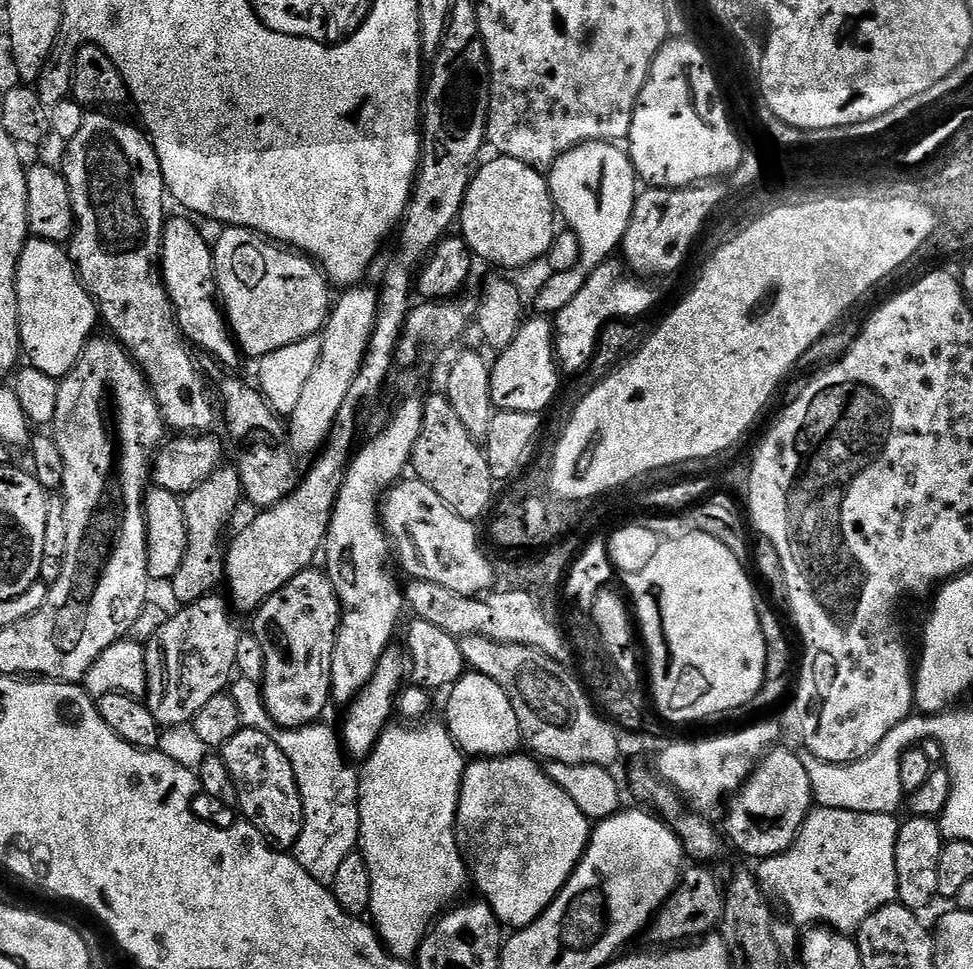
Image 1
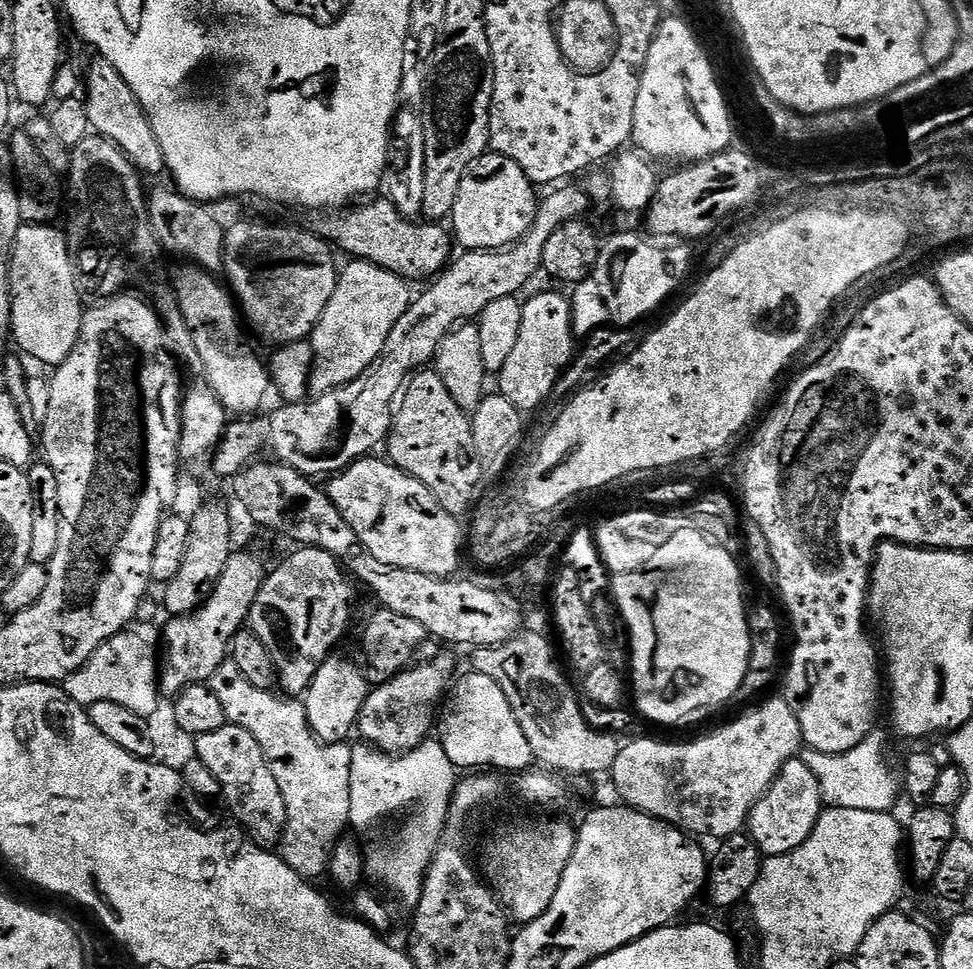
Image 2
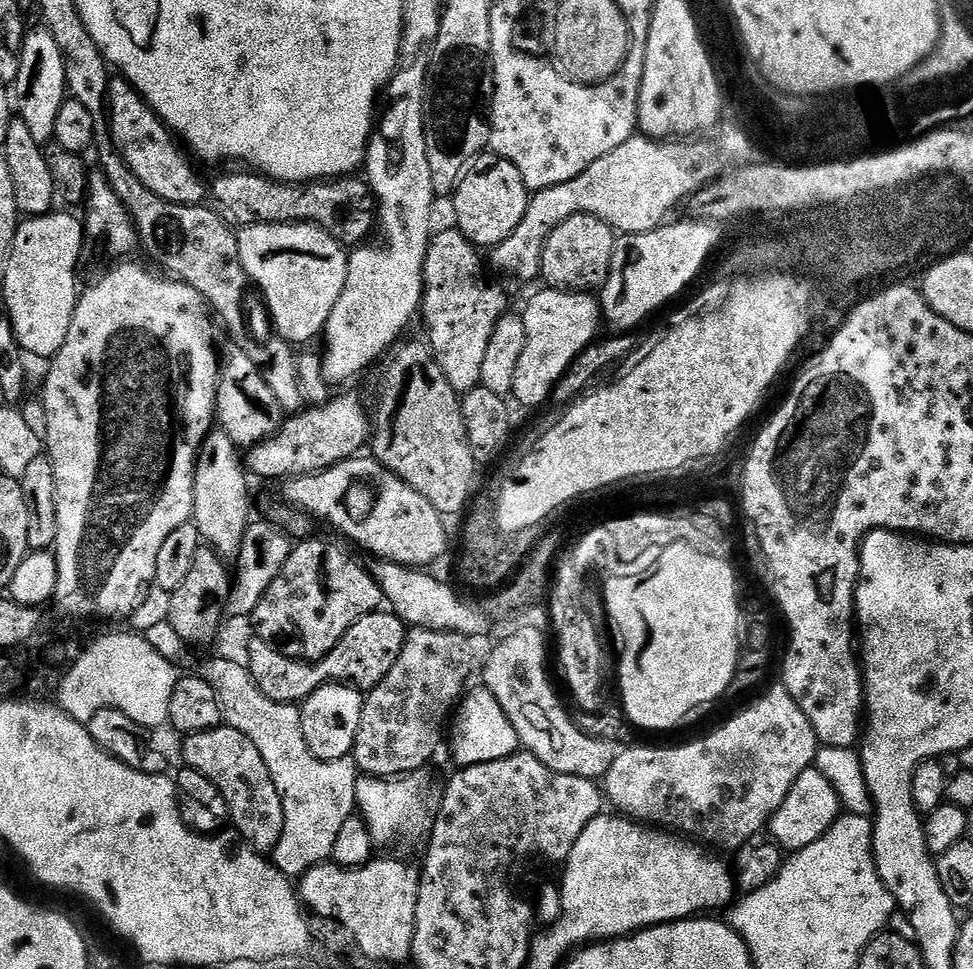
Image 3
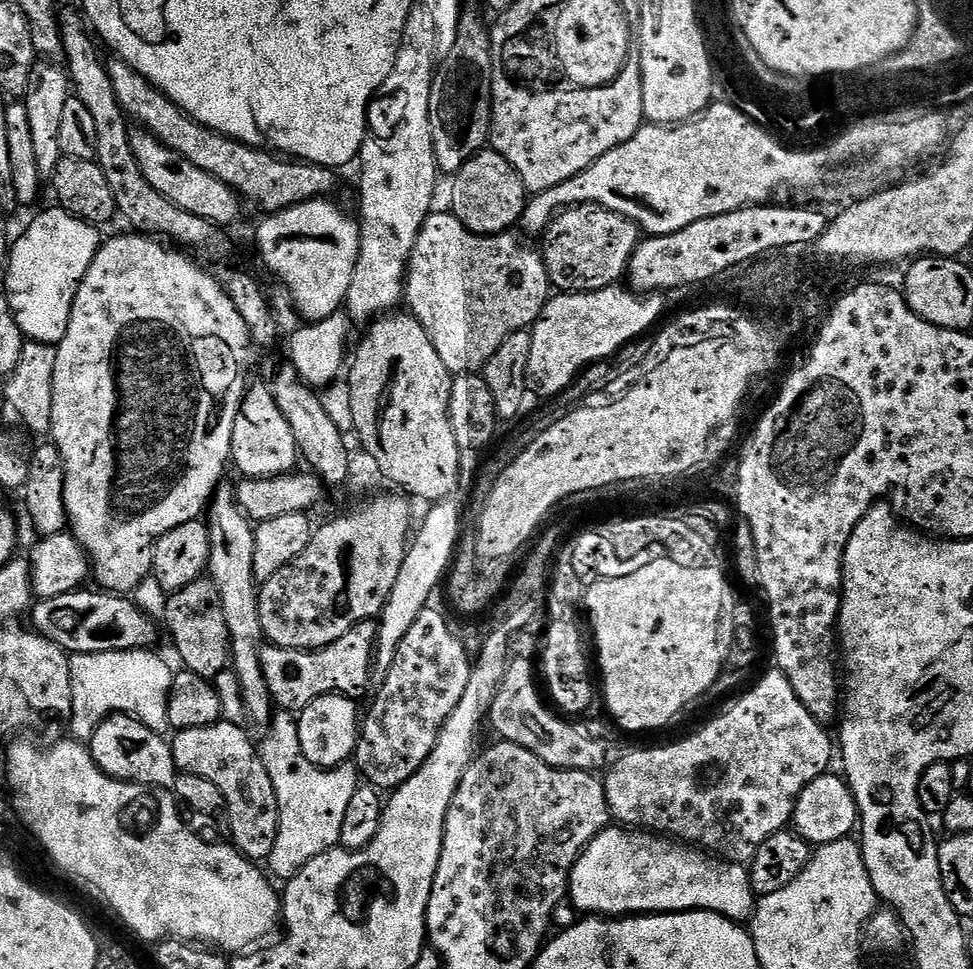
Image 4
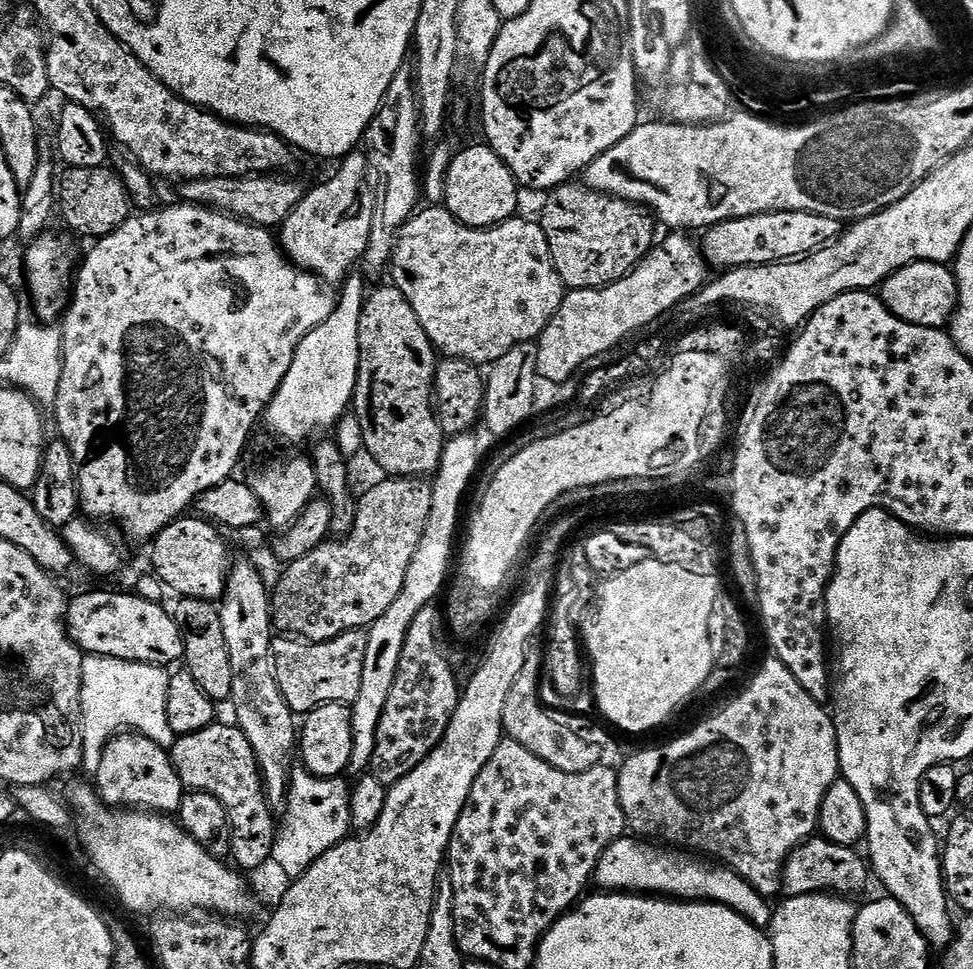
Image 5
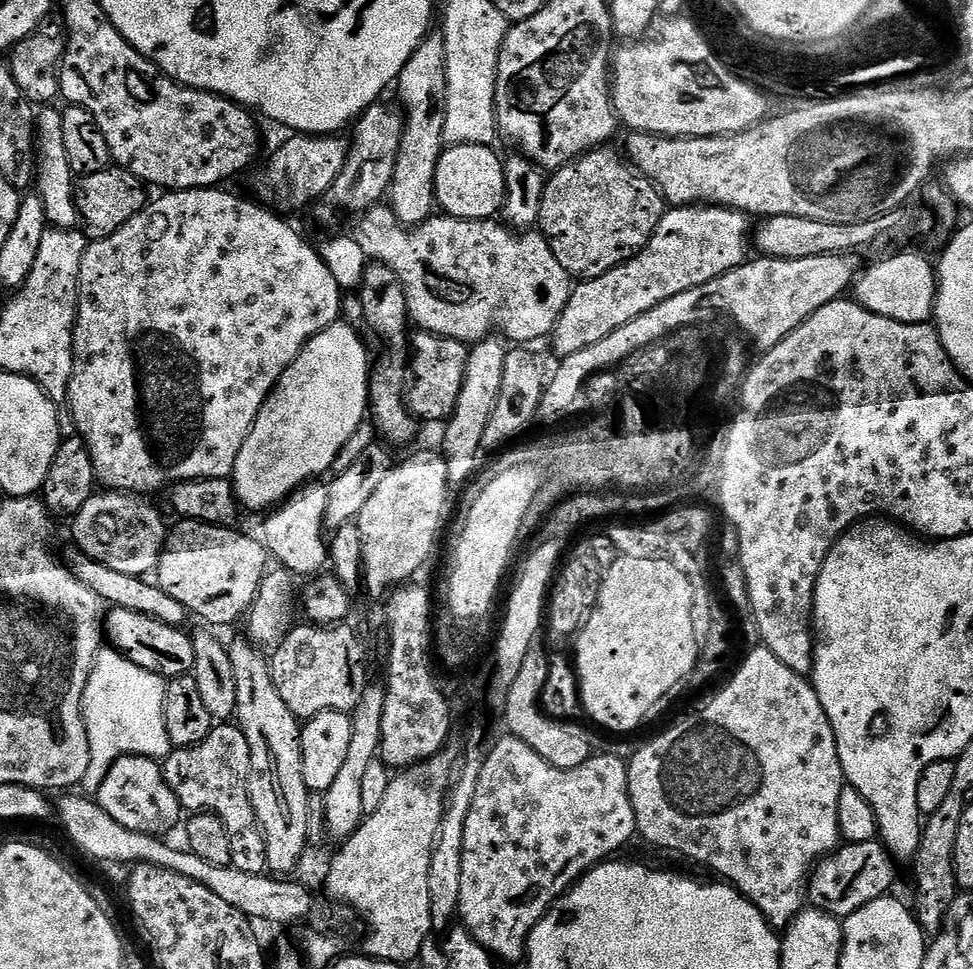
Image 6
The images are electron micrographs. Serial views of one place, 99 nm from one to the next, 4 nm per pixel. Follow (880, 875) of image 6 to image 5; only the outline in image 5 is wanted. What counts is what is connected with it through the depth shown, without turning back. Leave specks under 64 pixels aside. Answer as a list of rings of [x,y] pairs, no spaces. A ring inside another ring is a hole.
[[[816,834],[804,841],[803,844],[793,849],[788,856],[788,861],[784,864],[783,870],[780,872],[780,886],[785,897],[789,896],[805,896],[814,892],[827,892],[843,896],[845,898],[855,897],[855,892],[860,892],[868,884],[868,876],[870,880],[870,864],[863,855],[856,853],[855,847],[846,844],[835,844],[824,839],[823,835]]]

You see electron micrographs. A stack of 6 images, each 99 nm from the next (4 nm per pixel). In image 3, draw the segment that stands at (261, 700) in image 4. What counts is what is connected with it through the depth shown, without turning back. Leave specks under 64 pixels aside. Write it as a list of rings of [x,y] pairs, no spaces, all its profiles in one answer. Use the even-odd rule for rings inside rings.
[[[222,430],[209,432],[196,462],[192,520],[198,526],[201,541],[226,562],[235,561],[239,556],[244,535],[253,519],[252,500],[248,497],[248,480],[250,481],[250,476],[246,471],[245,461],[230,434]]]

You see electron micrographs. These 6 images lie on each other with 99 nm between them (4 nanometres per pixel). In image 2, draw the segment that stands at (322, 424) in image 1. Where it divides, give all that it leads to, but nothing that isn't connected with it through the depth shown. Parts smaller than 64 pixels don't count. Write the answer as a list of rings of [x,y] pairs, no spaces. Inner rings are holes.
[[[353,259],[339,269],[334,294],[310,337],[314,357],[310,381],[313,393],[345,388],[371,368],[382,354],[390,332],[412,305],[414,292],[408,288],[411,288],[409,281],[365,260]]]

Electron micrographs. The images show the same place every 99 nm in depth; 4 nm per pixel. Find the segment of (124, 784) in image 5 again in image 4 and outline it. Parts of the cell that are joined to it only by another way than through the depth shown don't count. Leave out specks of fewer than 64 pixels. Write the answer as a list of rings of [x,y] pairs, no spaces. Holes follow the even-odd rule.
[[[117,712],[108,716],[94,730],[90,751],[94,762],[110,778],[125,780],[131,784],[144,784],[148,788],[175,789],[178,769],[174,762],[172,745],[161,733],[150,730],[142,721]]]

